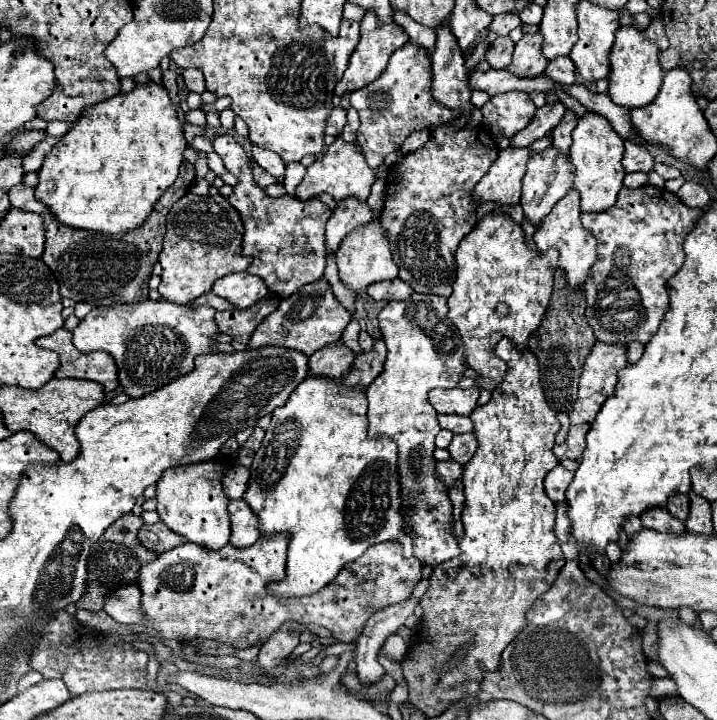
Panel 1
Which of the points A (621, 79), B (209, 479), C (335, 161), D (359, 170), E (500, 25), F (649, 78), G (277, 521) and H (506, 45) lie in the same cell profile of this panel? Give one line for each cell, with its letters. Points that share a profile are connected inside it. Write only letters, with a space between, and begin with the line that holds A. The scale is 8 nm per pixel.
A F
B
C D
E
G
H

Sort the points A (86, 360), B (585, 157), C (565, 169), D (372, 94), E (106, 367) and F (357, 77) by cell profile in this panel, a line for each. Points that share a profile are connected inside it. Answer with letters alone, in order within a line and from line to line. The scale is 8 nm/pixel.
A E
B
C
D
F

